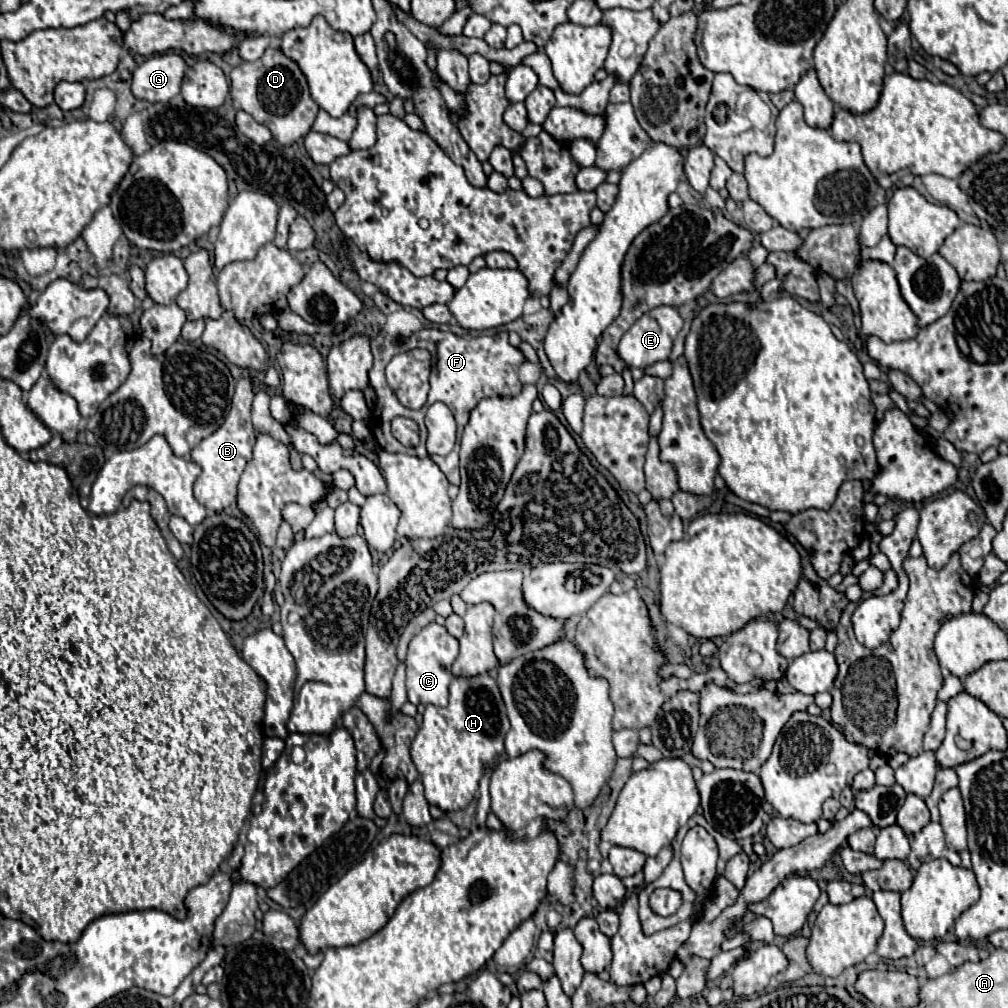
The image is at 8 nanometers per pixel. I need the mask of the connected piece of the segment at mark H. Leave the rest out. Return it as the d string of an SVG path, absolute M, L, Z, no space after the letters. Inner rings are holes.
M489 673L453 677L449 685L449 705L427 705L421 729L411 743L411 757L425 785L427 801L443 811L465 809L479 789L485 767L505 751L503 739L507 731L509 719L497 681Z

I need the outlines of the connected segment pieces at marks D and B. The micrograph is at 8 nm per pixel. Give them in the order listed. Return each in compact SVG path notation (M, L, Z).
M267 47L263 59L253 63L241 63L233 67L231 75L231 99L237 111L249 113L255 121L269 127L275 141L281 145L291 145L311 131L313 121L319 113L319 105L309 93L309 83L299 69L299 65L289 59L281 47Z
M243 377L237 381L237 391L233 395L231 411L225 423L191 451L191 459L199 463L203 469L203 473L195 481L195 499L209 511L225 511L235 503L239 477L253 457L257 431L251 423L251 401L253 401L253 383L251 379Z

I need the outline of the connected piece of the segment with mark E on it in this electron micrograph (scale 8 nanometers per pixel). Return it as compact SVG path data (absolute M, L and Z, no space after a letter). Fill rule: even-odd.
M663 305L657 309L651 309L649 313L645 313L619 341L619 357L629 365L629 367L639 367L645 369L657 361L665 361L671 355L671 347L673 347L673 339L677 335L677 331L683 327L683 317L679 315L679 311L675 307Z

